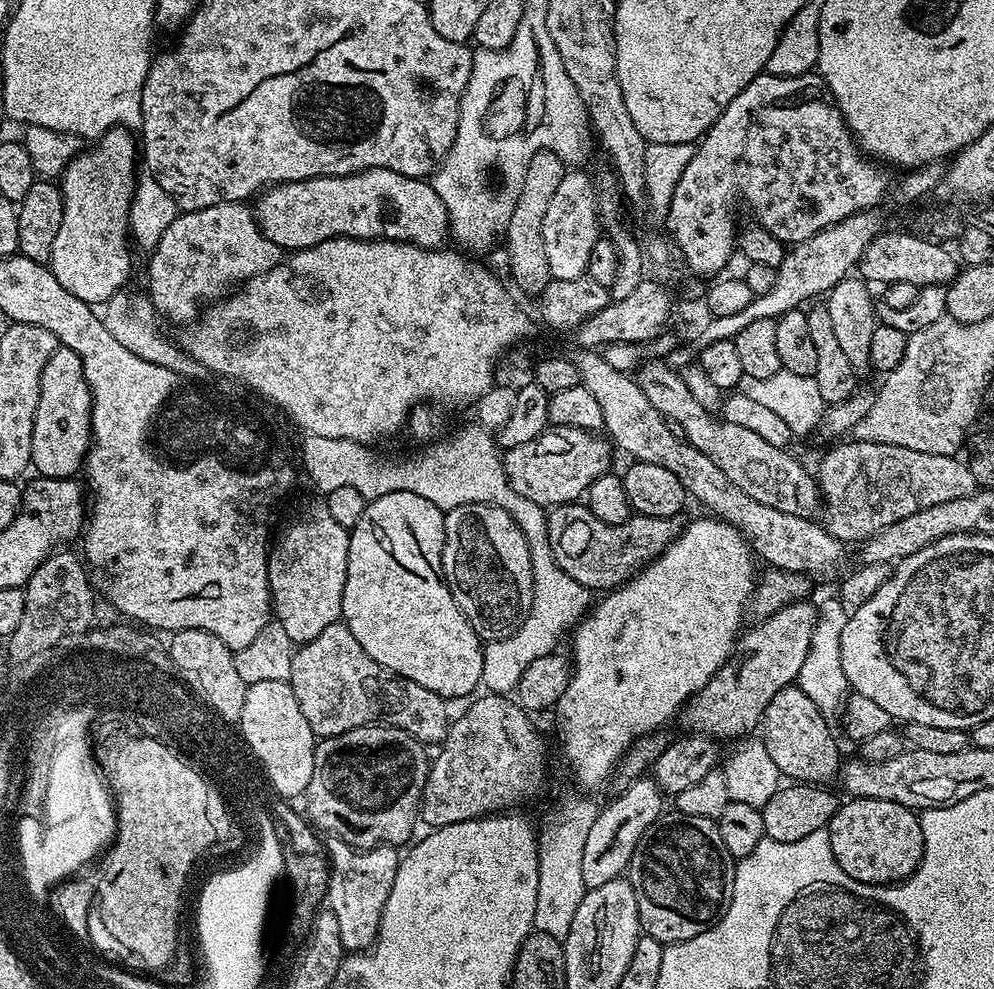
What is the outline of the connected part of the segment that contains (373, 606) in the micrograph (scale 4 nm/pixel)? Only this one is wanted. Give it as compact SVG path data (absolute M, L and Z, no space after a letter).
M409 492L382 494L382 498L368 501L362 518L358 518L358 526L350 529L348 541L350 542L350 550L346 562L346 586L342 594L340 615L342 622L350 630L350 634L354 634L354 638L358 638L362 650L366 650L366 654L370 654L370 658L374 658L374 662L378 662L383 668L389 668L391 672L397 672L402 678L410 678L410 682L418 682L418 686L426 686L426 690L434 690L434 694L445 698L468 695L468 697L471 697L481 687L484 644L477 632L470 626L470 622L462 614L460 607L454 602L448 584L444 581L444 563L442 562L444 512L441 508L434 506L434 502L426 502L426 498L422 498L418 494L410 494Z

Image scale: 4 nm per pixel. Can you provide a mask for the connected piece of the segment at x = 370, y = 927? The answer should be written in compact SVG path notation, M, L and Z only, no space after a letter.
M325 835L323 837L325 849L328 853L332 877L328 883L326 897L327 911L338 918L338 935L342 938L342 946L349 952L363 952L371 948L382 922L382 910L386 906L386 898L390 898L390 886L394 886L394 874L398 874L401 853L391 844L379 844L376 848L355 848L342 838Z

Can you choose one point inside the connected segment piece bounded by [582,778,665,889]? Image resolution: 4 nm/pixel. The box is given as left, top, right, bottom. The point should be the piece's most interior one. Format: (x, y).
(619, 827)

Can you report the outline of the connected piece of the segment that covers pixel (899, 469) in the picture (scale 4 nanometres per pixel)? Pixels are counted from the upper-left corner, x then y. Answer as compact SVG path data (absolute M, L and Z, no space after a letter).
M851 438L833 443L829 448L832 449L820 460L818 483L821 493L826 497L827 530L834 538L845 542L868 540L888 526L902 522L902 518L918 514L918 510L938 506L938 502L954 502L956 498L966 498L978 488L971 467L965 461L963 464L959 455L926 454L906 446L890 446Z

